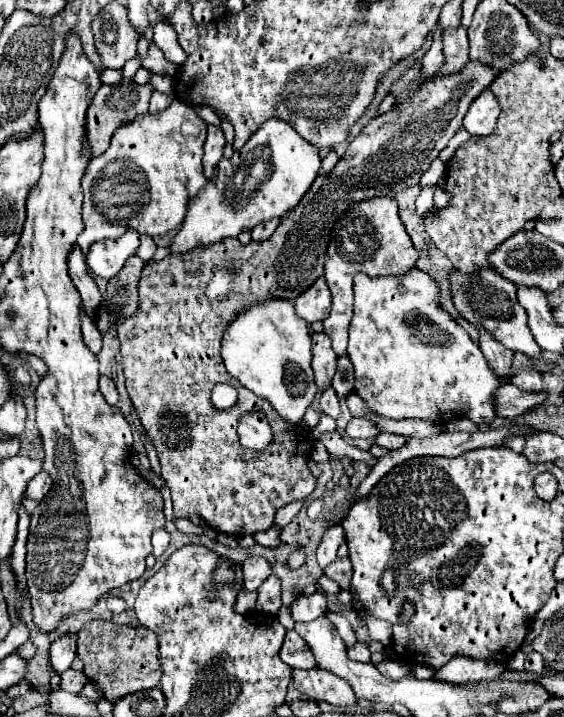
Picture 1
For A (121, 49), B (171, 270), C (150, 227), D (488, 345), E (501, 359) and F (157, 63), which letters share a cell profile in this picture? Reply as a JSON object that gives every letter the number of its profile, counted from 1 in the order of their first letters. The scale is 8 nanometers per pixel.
{"A":1,"B":2,"C":3,"D":4,"E":4,"F":5}

